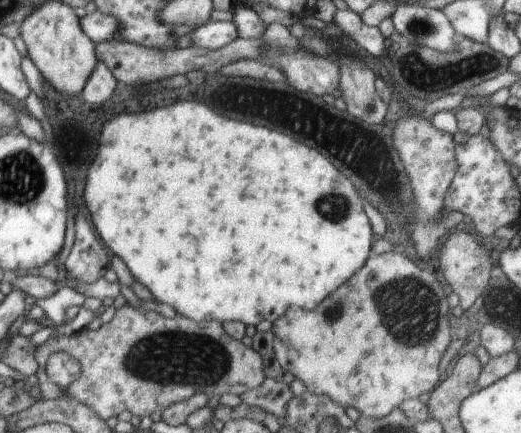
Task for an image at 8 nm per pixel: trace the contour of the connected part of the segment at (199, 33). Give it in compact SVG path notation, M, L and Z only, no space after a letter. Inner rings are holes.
M233 20L201 24L188 35L196 46L205 50L216 50L238 38L237 26Z

